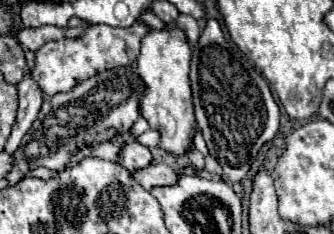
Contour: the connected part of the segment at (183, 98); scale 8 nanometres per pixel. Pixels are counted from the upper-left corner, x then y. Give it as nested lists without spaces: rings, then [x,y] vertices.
[[[174,21],[166,23],[164,29],[150,29],[140,47],[138,55],[138,73],[146,83],[146,93],[142,97],[140,113],[146,117],[152,129],[162,133],[160,147],[174,157],[182,157],[192,147],[192,129],[196,127],[194,107],[192,107],[192,91],[190,91],[190,45]]]

